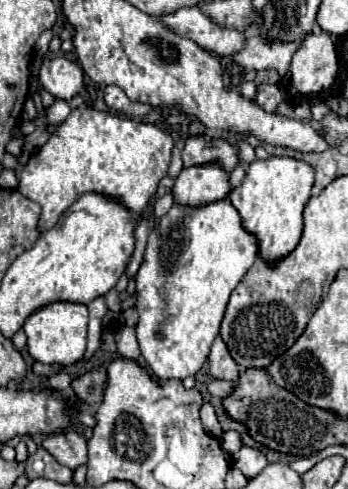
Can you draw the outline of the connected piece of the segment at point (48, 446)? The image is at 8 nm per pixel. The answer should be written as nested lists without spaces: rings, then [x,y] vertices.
[[[68,429],[68,431],[62,431],[62,433],[52,433],[52,435],[44,437],[42,447],[50,455],[54,455],[62,465],[66,465],[70,469],[76,469],[78,465],[88,461],[86,439],[74,429]]]

